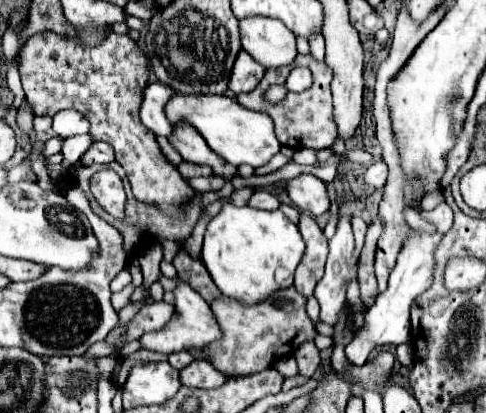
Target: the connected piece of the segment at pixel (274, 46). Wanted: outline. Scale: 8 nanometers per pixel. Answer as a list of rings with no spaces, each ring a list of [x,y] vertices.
[[[245,18],[239,22],[243,50],[265,68],[289,66],[297,56],[295,34],[273,18]]]

